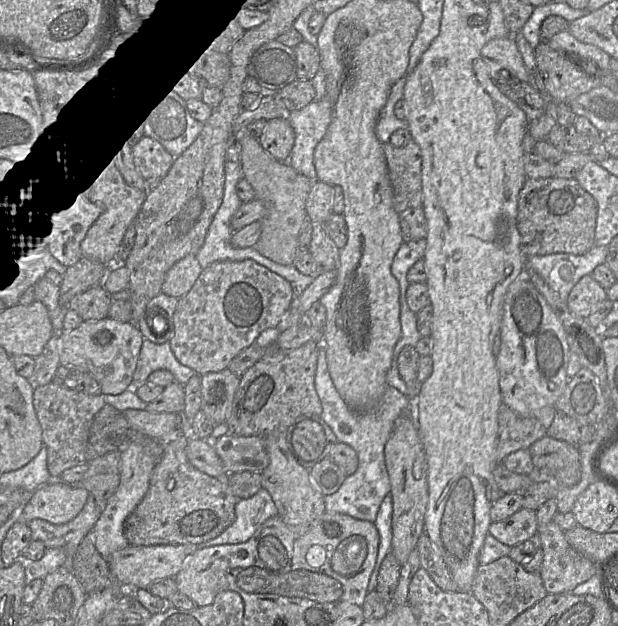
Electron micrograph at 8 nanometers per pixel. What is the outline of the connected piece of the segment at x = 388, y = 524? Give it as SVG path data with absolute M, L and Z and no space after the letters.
M389 493L384 497L383 501L381 502L376 520L374 521L374 524L379 532L379 546L376 564L370 577L367 588L368 592L375 590L381 564L386 555L389 552L391 552L392 511L393 511L392 495L391 493Z

